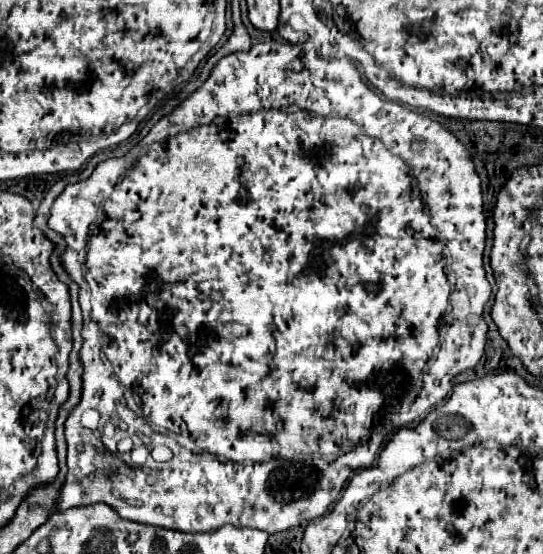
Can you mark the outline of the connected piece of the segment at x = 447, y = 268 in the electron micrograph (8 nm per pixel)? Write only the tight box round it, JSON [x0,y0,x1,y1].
[49,28,491,534]

